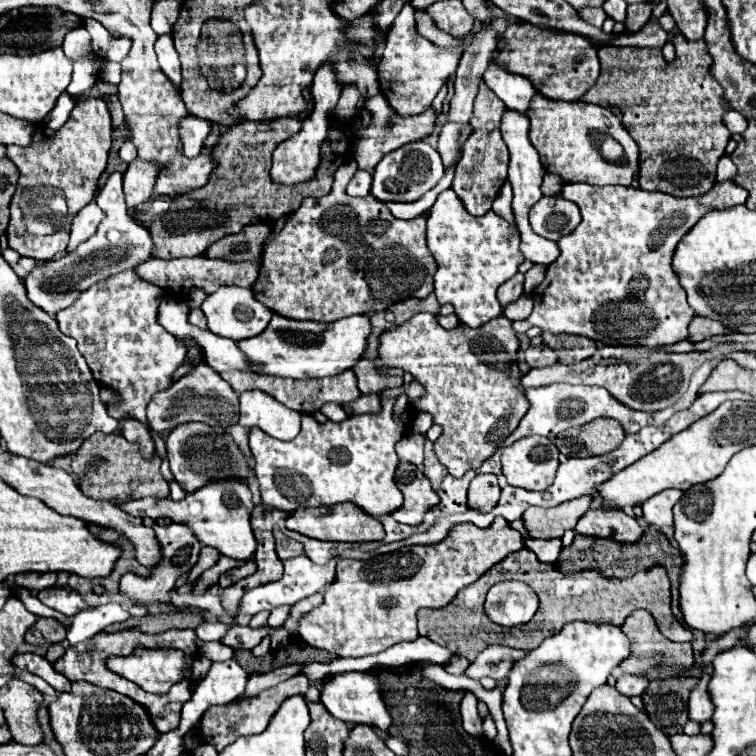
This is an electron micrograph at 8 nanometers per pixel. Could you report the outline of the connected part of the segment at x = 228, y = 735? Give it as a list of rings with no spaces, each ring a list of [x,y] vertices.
[[[296,675],[296,677],[290,677],[286,679],[284,683],[268,689],[268,691],[262,691],[260,695],[252,697],[252,699],[244,699],[242,703],[234,705],[214,705],[210,707],[202,719],[200,719],[200,729],[202,729],[202,735],[204,735],[204,743],[212,743],[216,747],[216,751],[222,751],[226,745],[234,743],[238,737],[246,737],[246,735],[256,735],[256,733],[262,733],[270,719],[274,717],[274,711],[278,711],[278,707],[290,697],[290,695],[304,695],[310,687],[310,681],[304,677],[304,675]]]

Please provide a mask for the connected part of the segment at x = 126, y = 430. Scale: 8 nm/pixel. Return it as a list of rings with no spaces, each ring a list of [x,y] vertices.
[[[122,419],[122,423],[118,423],[118,431],[132,443],[140,445],[140,451],[146,459],[154,457],[154,439],[150,435],[150,427],[146,427],[146,423],[140,423],[138,419]]]

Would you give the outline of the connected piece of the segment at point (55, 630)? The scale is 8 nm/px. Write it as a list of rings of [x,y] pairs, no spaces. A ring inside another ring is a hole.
[[[40,617],[36,625],[32,625],[26,633],[26,643],[44,645],[44,643],[60,643],[66,639],[66,627],[52,617]]]

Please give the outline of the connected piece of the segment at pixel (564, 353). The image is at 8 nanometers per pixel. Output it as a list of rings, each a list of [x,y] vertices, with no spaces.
[[[542,333],[544,345],[556,351],[560,363],[574,363],[588,359],[596,351],[596,343],[592,339],[576,337],[576,335],[552,335],[552,333]]]

